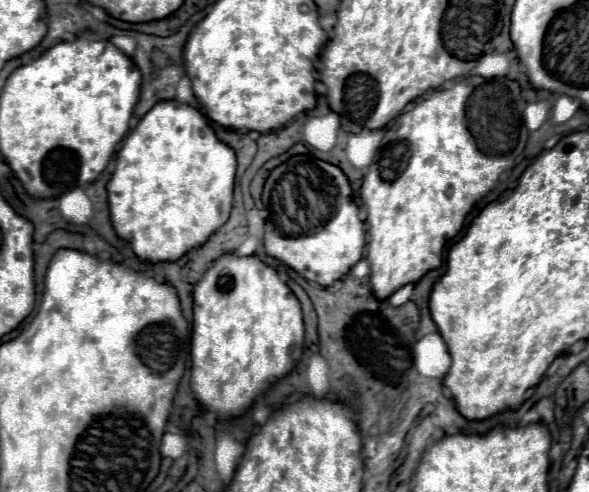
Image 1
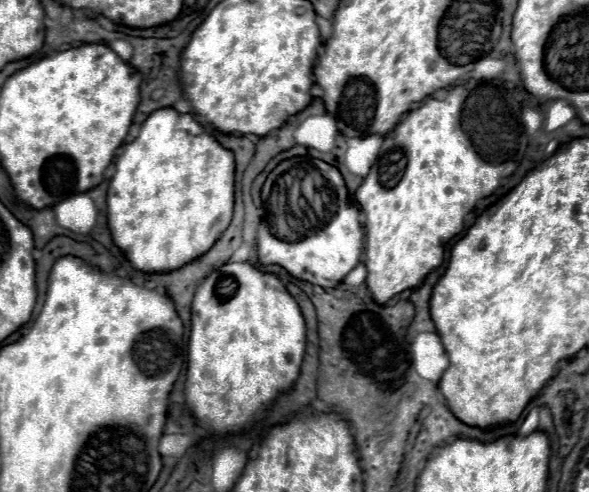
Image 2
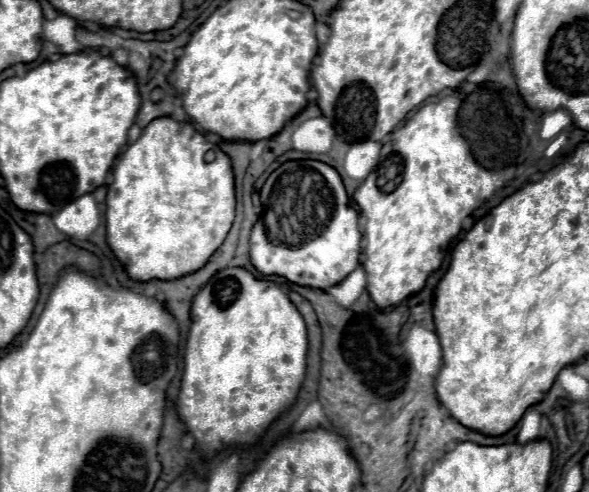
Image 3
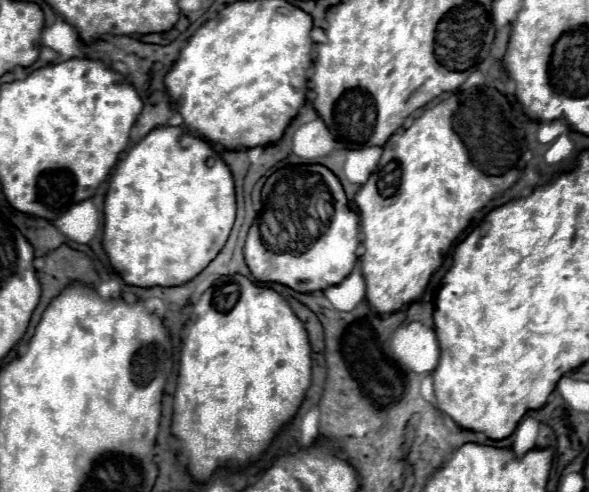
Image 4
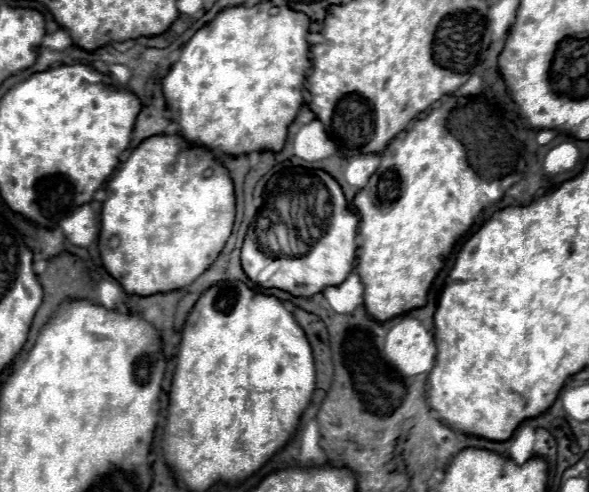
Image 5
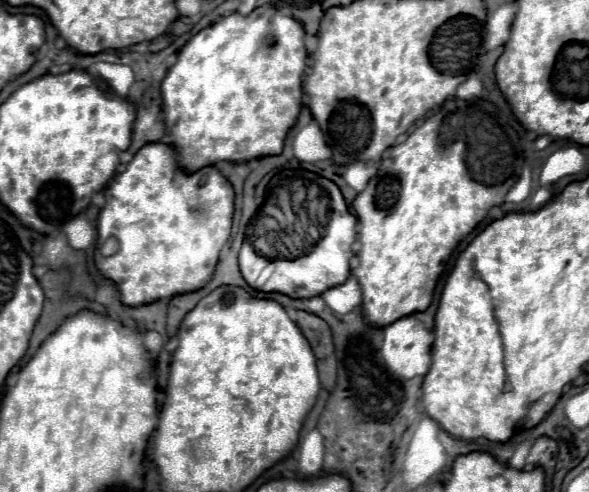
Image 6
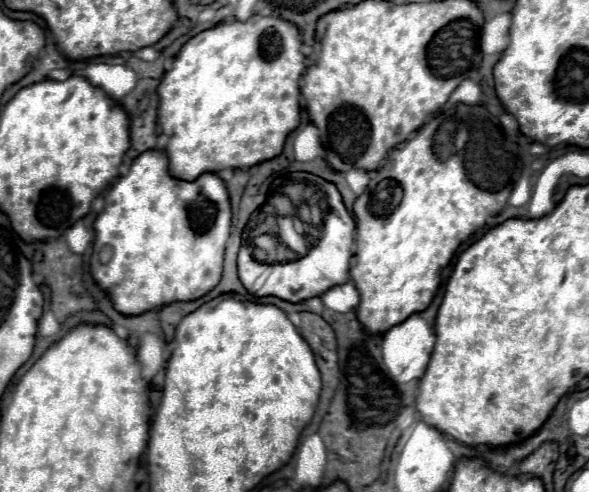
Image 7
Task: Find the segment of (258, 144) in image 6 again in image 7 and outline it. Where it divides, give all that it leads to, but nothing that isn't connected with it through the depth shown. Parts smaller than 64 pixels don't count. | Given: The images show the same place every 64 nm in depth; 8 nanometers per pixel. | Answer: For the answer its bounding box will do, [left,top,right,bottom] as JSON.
[158,16,306,180]

